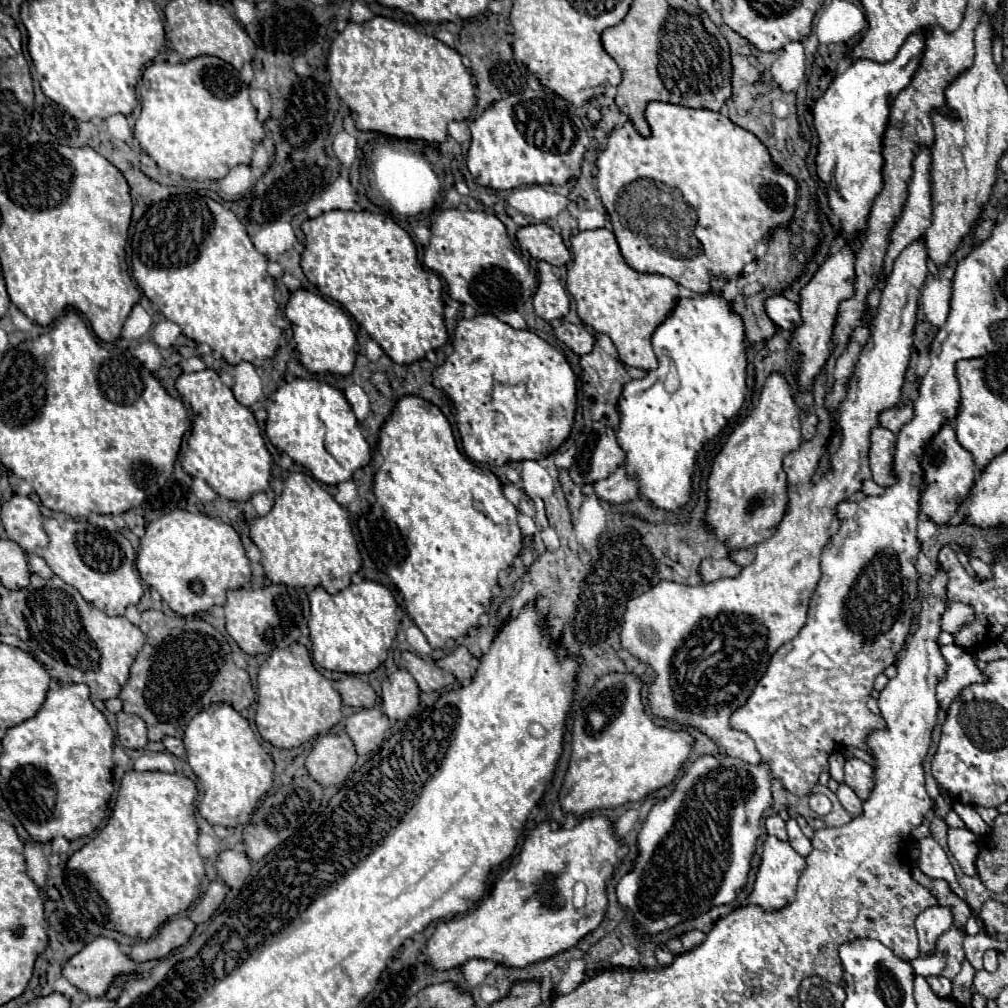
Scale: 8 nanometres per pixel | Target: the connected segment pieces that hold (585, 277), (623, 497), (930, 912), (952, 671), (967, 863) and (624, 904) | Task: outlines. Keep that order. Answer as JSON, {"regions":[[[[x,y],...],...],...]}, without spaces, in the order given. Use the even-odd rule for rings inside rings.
{"regions":[[[[593,229],[593,231],[579,231],[571,237],[572,263],[568,265],[566,289],[577,305],[579,319],[593,327],[599,333],[605,333],[611,337],[613,345],[617,347],[617,353],[625,365],[639,367],[645,371],[651,371],[657,367],[657,357],[651,347],[651,335],[655,327],[667,317],[669,309],[673,309],[679,291],[673,279],[659,275],[659,273],[639,273],[631,269],[617,245],[615,235],[609,229]]],[[[621,465],[607,479],[595,483],[595,493],[597,493],[597,497],[601,497],[605,501],[623,503],[623,501],[635,499],[639,495],[639,483],[637,483],[637,477],[629,475],[625,465]]],[[[931,905],[923,913],[919,913],[915,927],[919,933],[921,957],[927,957],[935,949],[935,941],[941,933],[945,933],[953,925],[953,913],[947,905]]],[[[947,645],[941,647],[941,655],[945,657],[947,669],[945,677],[937,683],[937,703],[939,709],[947,711],[965,685],[987,681],[987,677],[977,669],[973,651],[965,651],[957,645]]],[[[949,827],[947,829],[947,845],[949,845],[949,851],[953,853],[953,857],[957,859],[959,867],[963,869],[963,873],[969,875],[969,877],[975,877],[977,875],[975,857],[977,857],[977,851],[979,851],[977,837],[969,829]]],[[[715,753],[701,755],[691,763],[691,767],[675,783],[673,793],[651,807],[637,835],[637,857],[633,859],[633,867],[615,887],[617,903],[629,915],[625,921],[635,923],[633,933],[641,943],[677,927],[683,921],[703,915],[713,907],[729,905],[737,899],[739,891],[747,885],[751,859],[761,835],[761,817],[771,803],[771,771],[765,761],[751,765],[747,761]]]]}

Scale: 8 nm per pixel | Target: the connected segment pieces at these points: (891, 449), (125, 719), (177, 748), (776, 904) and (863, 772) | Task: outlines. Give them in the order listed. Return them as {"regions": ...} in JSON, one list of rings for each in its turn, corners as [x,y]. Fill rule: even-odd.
{"regions":[[[[875,427],[871,431],[871,449],[869,449],[869,465],[873,473],[873,481],[881,487],[891,485],[895,479],[891,475],[891,463],[895,453],[895,435],[885,427]]],[[[117,713],[117,739],[127,749],[143,749],[147,745],[147,729],[139,717]]],[[[165,737],[163,745],[165,745],[165,749],[167,749],[169,753],[173,753],[175,757],[185,757],[185,747],[183,747],[183,741],[181,741],[181,739],[177,739],[177,737]]],[[[767,837],[767,841],[763,843],[763,853],[761,853],[761,865],[757,871],[757,879],[755,879],[755,887],[753,893],[749,895],[747,903],[751,905],[759,905],[765,911],[773,911],[773,909],[781,909],[787,903],[791,903],[795,899],[795,891],[797,891],[797,883],[801,873],[805,871],[805,857],[801,857],[789,843],[779,841],[777,837]]],[[[847,759],[845,767],[845,785],[849,785],[857,797],[865,797],[865,793],[869,793],[869,785],[873,785],[873,779],[871,779],[871,765],[867,765],[865,761],[861,759]]]]}

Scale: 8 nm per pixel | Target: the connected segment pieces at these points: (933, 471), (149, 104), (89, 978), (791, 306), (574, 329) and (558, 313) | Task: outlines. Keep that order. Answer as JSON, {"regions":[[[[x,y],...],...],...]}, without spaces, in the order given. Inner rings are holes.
{"regions":[[[[945,421],[939,433],[933,435],[933,439],[925,445],[921,469],[923,469],[923,487],[921,487],[921,499],[919,499],[921,511],[935,523],[949,523],[975,481],[973,457],[967,449],[963,449],[957,443],[951,421]]],[[[203,55],[179,65],[153,63],[143,71],[142,81],[141,115],[135,121],[135,139],[159,167],[185,179],[221,179],[235,165],[251,165],[253,151],[265,131],[249,101],[249,87],[241,81],[237,69],[217,57]]],[[[107,937],[93,939],[77,955],[73,955],[67,961],[67,965],[63,967],[63,977],[67,977],[77,989],[81,989],[83,993],[87,993],[89,997],[101,997],[101,995],[105,995],[115,977],[119,977],[119,975],[133,975],[133,973],[141,973],[139,963],[133,961],[121,949],[121,945],[115,939],[107,939]]],[[[783,295],[769,297],[765,301],[765,311],[767,311],[767,317],[783,331],[791,331],[797,325],[801,325],[801,315],[799,315],[797,303],[789,301]]],[[[561,321],[561,325],[557,325],[553,329],[553,333],[559,341],[563,341],[577,355],[589,353],[595,343],[593,335],[585,329],[585,325],[573,325],[569,321]]],[[[539,261],[539,287],[533,297],[533,309],[545,321],[563,319],[569,313],[569,295],[545,261]]]]}

